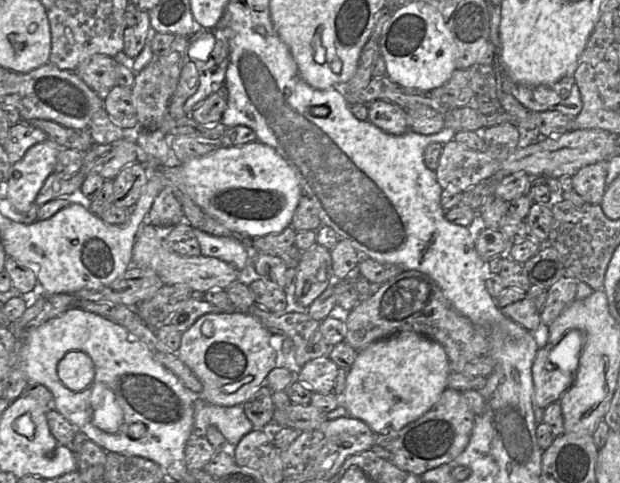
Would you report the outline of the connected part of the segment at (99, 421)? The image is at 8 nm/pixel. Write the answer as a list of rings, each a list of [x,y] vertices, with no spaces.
[[[102,382],[93,384],[93,423],[100,430],[116,433],[123,424],[123,410],[118,404],[113,392]]]

